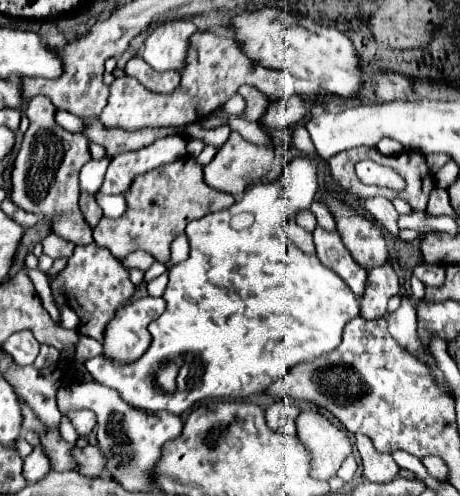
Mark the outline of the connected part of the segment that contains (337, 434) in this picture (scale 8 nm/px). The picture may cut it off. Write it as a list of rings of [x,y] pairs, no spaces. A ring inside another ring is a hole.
[[[302,412],[296,426],[298,438],[312,452],[312,476],[316,480],[330,480],[336,476],[344,458],[352,452],[346,432],[318,412]]]

